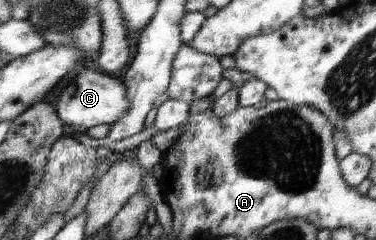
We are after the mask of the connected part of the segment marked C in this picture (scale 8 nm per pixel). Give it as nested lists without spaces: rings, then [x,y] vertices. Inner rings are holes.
[[[86,67],[79,69],[79,74],[73,78],[69,85],[65,86],[60,96],[52,99],[57,116],[64,124],[75,124],[89,129],[97,124],[113,124],[119,120],[130,107],[130,100],[127,98],[127,87],[119,76],[107,75],[106,73],[95,72]]]

